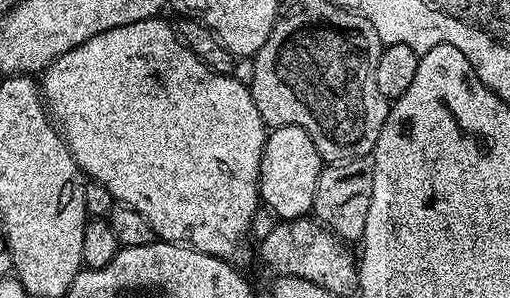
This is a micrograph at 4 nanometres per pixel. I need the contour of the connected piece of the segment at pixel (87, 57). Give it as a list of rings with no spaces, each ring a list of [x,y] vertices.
[[[155,17],[132,21],[132,25],[120,25],[120,29],[96,33],[96,37],[88,37],[84,45],[76,45],[76,49],[68,49],[68,53],[56,56],[49,67],[41,72],[40,90],[47,112],[56,120],[62,138],[87,180],[104,185],[104,189],[108,189],[108,193],[112,193],[121,206],[144,213],[148,225],[152,225],[155,236],[161,242],[175,243],[235,265],[241,264],[242,254],[246,251],[242,238],[247,238],[252,217],[260,206],[258,174],[268,134],[266,122],[260,117],[260,109],[256,109],[256,101],[252,101],[250,96],[249,86],[241,84],[233,75],[221,75],[208,69],[208,65],[204,65],[204,61],[200,61],[200,57],[196,57],[196,53],[192,53],[192,49],[182,42],[173,22],[165,23],[162,17]]]

